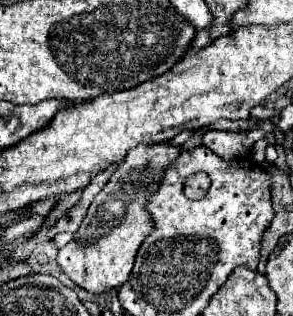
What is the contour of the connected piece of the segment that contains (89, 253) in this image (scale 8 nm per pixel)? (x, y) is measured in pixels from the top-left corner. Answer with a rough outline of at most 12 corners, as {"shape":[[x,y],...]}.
{"shape":[[139,144],[91,202],[59,266],[91,292],[127,282],[183,146]]}

